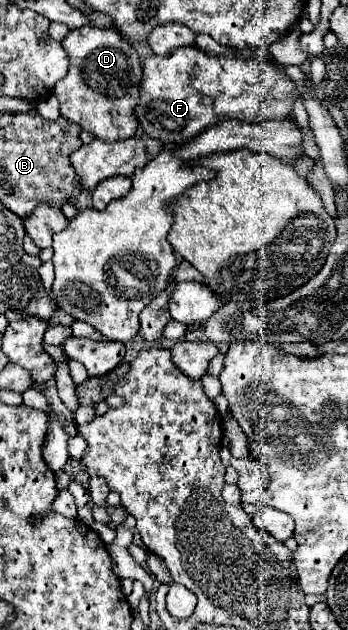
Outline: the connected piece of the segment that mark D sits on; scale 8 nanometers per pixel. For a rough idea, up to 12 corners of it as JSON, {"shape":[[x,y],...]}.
{"shape":[[71,30],[61,116],[99,140],[135,136],[143,78],[115,30]]}

